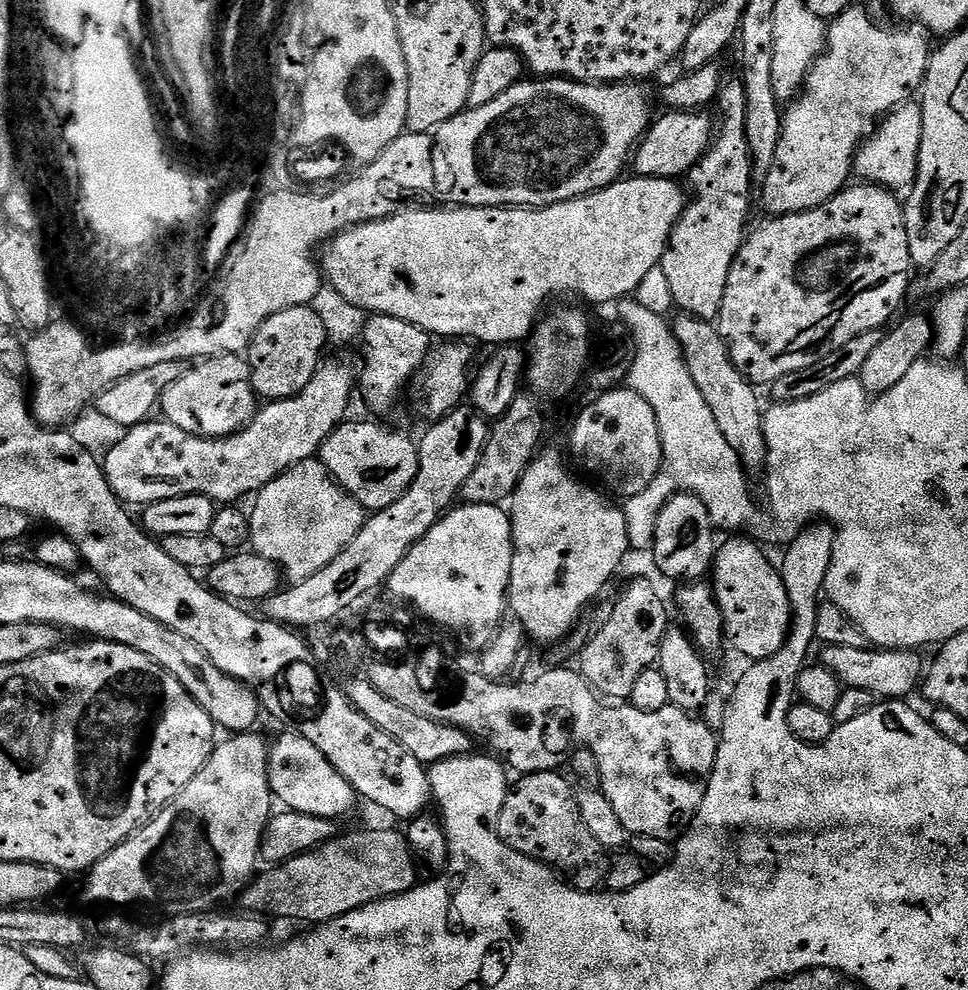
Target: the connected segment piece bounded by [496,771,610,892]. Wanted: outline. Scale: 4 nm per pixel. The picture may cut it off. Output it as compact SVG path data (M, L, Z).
M559 771L530 772L521 775L520 781L517 784L515 781L508 789L508 796L498 818L496 833L500 835L502 842L506 842L506 846L510 846L510 850L518 850L518 854L526 854L526 858L548 865L573 888L582 892L594 892L604 884L610 856L606 849L594 840L594 836L586 828L586 823L582 822L576 801L577 793L568 785L569 777L560 775Z

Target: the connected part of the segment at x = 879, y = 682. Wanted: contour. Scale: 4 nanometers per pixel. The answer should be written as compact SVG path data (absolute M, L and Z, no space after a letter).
M827 646L823 649L824 657L822 663L838 679L844 688L857 688L866 690L873 698L880 700L904 700L912 691L917 691L922 677L926 671L925 661L920 661L919 651L916 650L885 650L880 646L869 646L867 648L855 648L854 646Z

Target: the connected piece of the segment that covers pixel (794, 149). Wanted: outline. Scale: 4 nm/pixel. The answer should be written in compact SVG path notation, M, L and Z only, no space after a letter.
M853 6L845 10L841 16L835 17L828 24L828 43L824 45L824 51L820 53L819 58L812 64L811 70L808 71L808 77L804 80L804 86L799 96L787 105L783 113L783 128L780 134L780 141L777 146L777 153L774 154L773 166L766 177L764 189L759 203L764 206L769 217L789 216L798 214L806 210L814 210L822 206L831 196L836 196L849 183L848 175L851 177L854 172L854 161L856 151L859 150L862 141L871 136L877 123L878 118L883 118L900 104L909 103L912 96L921 91L924 86L924 75L928 72L928 58L930 47L928 48L929 33L919 26L900 26L904 28L891 28L888 24L879 24L870 13L864 8Z

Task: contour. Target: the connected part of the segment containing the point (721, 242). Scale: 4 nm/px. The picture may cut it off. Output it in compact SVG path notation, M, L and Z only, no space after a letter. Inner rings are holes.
M734 78L720 89L720 120L715 121L712 143L708 145L704 155L686 173L690 199L685 203L684 213L674 226L668 244L664 248L664 257L658 265L659 275L664 275L664 284L672 295L674 303L680 307L681 313L697 316L700 320L715 321L722 310L722 298L726 294L726 278L730 274L730 266L734 266L734 258L740 247L744 245L748 210L754 206L751 198L752 158L750 146L747 145L746 116L747 98L744 85Z

